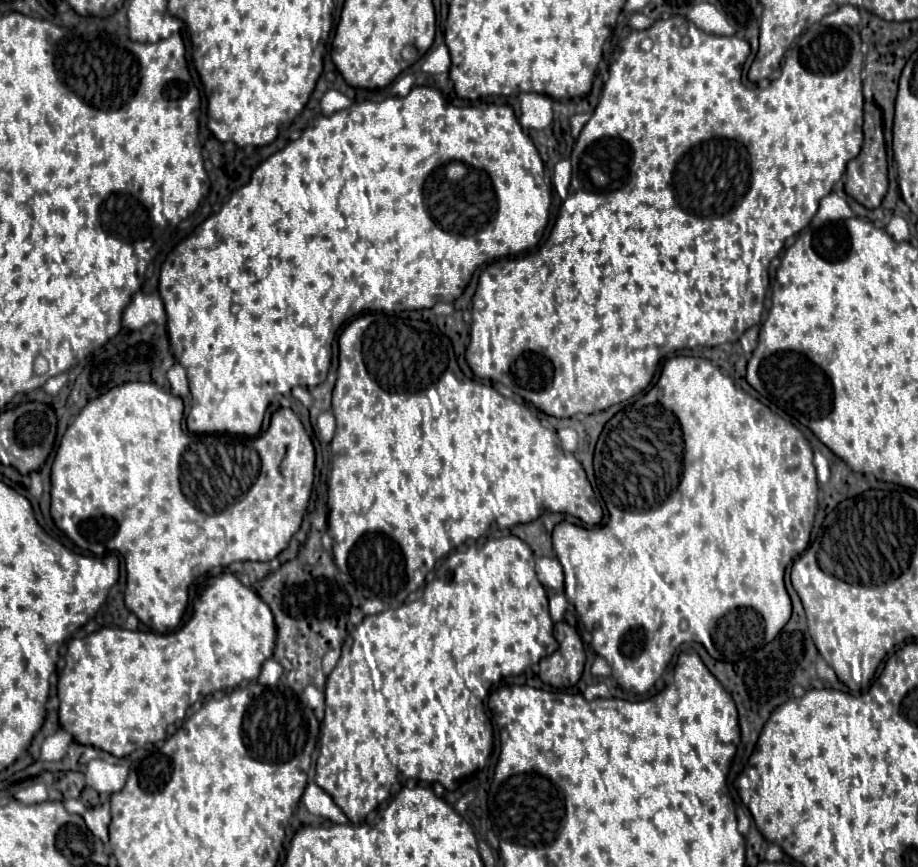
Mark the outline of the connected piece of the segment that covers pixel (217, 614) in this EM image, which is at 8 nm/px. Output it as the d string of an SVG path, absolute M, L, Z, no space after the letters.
M222 573L222 575L216 575L216 577L208 577L206 583L210 583L210 585L206 585L204 591L200 593L200 597L194 601L192 617L190 617L178 631L174 631L174 633L160 635L160 633L152 631L131 631L122 627L111 626L101 627L98 631L94 631L94 633L82 637L82 639L72 639L72 641L68 641L66 655L64 655L66 665L64 665L62 673L58 675L58 699L60 699L58 721L60 721L62 729L66 729L66 731L76 739L76 743L80 743L80 745L94 745L94 747L98 747L98 749L104 749L104 751L112 753L114 757L126 757L126 755L130 755L132 751L148 743L164 741L168 725L172 725L174 721L182 719L182 717L186 715L186 709L188 709L190 703L198 701L200 697L204 697L204 695L208 695L208 693L214 693L214 691L220 691L220 689L232 689L232 687L238 687L242 681L252 681L252 679L258 677L262 663L272 657L272 649L274 649L274 641L276 641L276 625L274 625L272 611L270 611L268 605L258 597L256 591L244 587L244 585L238 581L238 577L232 575L232 573Z

